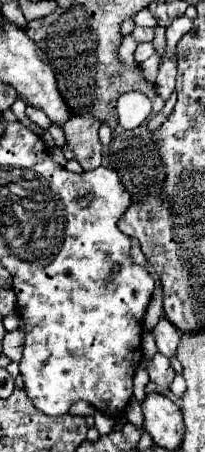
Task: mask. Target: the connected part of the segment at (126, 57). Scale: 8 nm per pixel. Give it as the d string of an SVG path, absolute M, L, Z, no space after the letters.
M127 36L121 46L119 46L119 60L125 64L125 66L135 66L135 60L133 60L133 52L135 52L135 46L139 42L133 40L131 36Z

